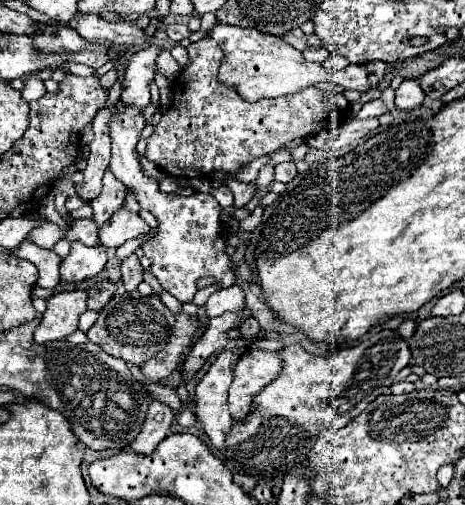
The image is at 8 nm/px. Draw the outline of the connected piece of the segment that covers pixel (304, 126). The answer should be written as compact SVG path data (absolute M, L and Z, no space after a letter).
M204 37L198 43L192 43L192 47L188 47L188 65L175 79L171 106L162 115L160 123L156 125L156 131L148 137L146 159L162 167L172 177L192 179L217 171L236 175L242 171L244 165L248 165L256 157L272 153L294 139L320 133L322 129L340 127L348 115L348 101L342 95L320 91L316 87L302 89L296 95L284 95L278 99L260 99L256 103L250 103L242 99L232 85L222 85L218 81L222 61L224 53L214 39Z

